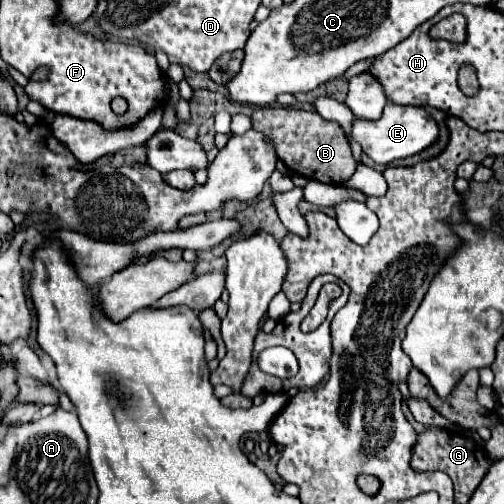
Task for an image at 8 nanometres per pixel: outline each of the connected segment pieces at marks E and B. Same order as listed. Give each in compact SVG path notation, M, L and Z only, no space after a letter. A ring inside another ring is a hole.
M387 104L383 110L383 116L375 122L371 120L353 120L353 138L361 144L363 152L377 164L391 164L393 160L407 158L413 154L419 154L421 150L429 148L439 138L439 126L429 116L425 108L419 106L397 106Z
M259 108L251 116L253 128L271 136L277 156L287 164L287 168L295 170L297 174L319 180L323 184L341 184L349 180L357 168L357 162L351 154L349 142L345 132L337 122L329 122L321 118L317 112L293 110L293 108Z

